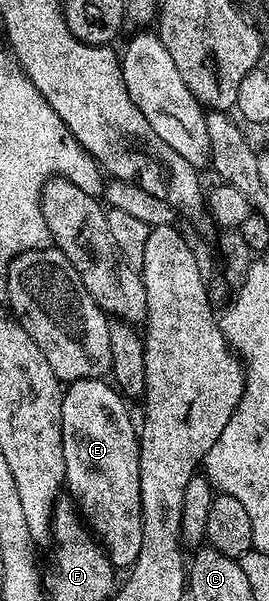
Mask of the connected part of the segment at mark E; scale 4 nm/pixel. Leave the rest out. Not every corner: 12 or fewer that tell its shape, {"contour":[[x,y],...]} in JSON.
{"contour":[[106,380],[61,407],[65,489],[116,570],[141,555],[136,422]]}

